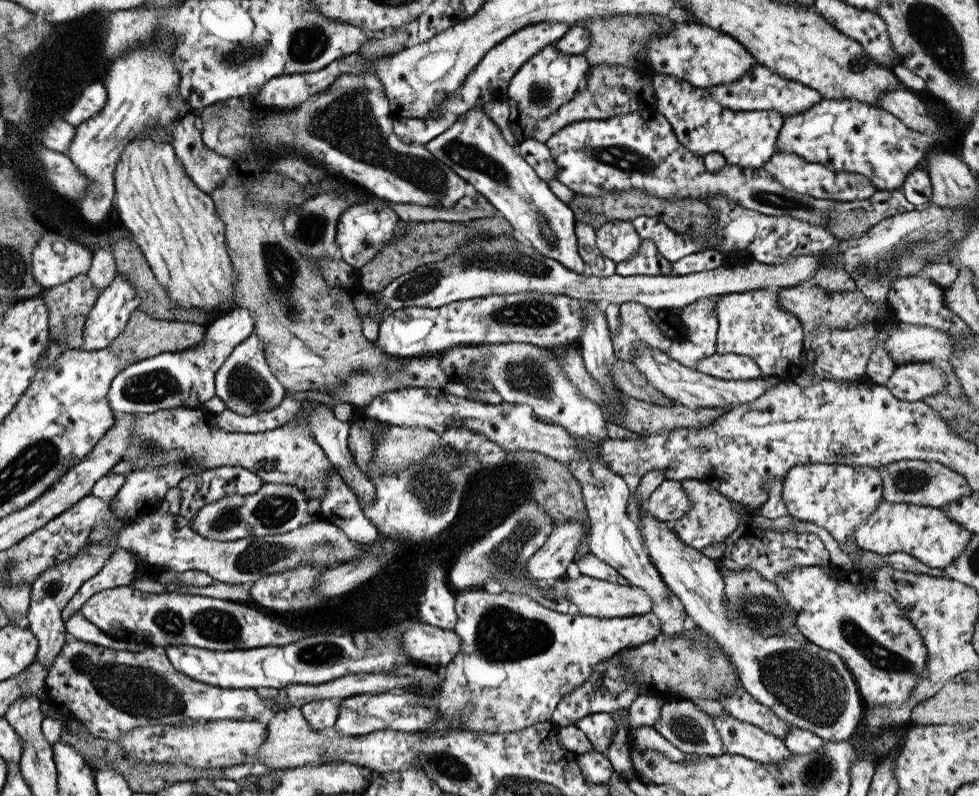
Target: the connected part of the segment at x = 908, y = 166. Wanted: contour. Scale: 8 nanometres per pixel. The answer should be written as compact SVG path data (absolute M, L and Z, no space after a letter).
M823 99L802 113L786 116L776 137L776 144L776 152L791 152L808 162L824 165L833 171L863 174L880 191L900 191L906 177L922 166L929 146L938 144L938 140L933 134L910 130L899 118L880 107L872 107L853 99Z

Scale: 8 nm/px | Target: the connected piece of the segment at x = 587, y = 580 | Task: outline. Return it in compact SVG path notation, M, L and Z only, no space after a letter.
M581 575L577 580L566 580L566 598L574 603L579 613L596 618L624 618L646 614L653 609L653 598L643 589L636 586L621 586L618 583L606 582L598 578Z

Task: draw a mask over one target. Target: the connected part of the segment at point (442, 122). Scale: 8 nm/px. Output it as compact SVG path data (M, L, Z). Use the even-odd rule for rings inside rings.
M452 113L428 120L393 117L393 131L400 140L411 140L414 144L423 145L442 134L456 119L457 116Z

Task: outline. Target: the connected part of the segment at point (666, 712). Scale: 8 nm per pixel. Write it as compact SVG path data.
M684 699L668 700L660 710L660 719L653 727L667 740L686 754L699 754L700 757L717 757L725 753L725 748L714 724L713 718L697 708L693 701Z

